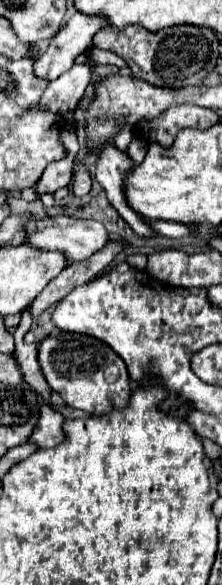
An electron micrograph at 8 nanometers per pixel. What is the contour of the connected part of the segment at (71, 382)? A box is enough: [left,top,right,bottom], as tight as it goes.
[37,332,131,414]

